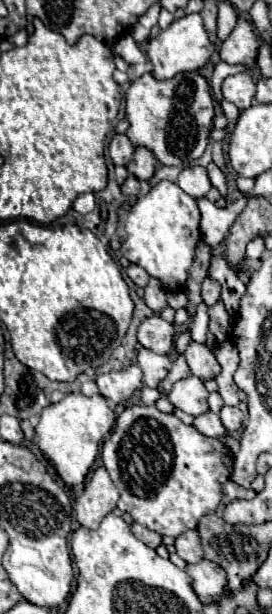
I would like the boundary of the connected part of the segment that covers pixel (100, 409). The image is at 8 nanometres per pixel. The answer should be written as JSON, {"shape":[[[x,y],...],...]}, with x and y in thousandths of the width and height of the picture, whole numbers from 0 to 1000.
{"shape":[[[246,642],[239,651],[173,661],[151,671],[143,691],[129,694],[129,720],[151,739],[202,759],[224,782],[254,792],[276,792],[313,782],[335,756],[357,746],[379,713],[415,697],[415,687],[423,687],[423,671],[371,642],[342,645]]]}

